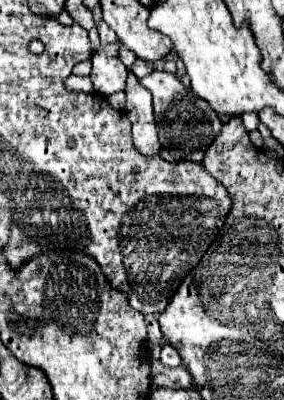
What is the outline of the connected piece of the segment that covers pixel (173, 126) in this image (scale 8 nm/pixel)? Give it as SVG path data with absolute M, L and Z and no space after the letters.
M153 70L149 76L141 78L141 84L153 94L155 124L161 146L173 150L177 158L201 162L205 150L211 146L211 142L221 130L221 122L215 110L203 98L195 96L195 92L183 86L175 74L169 74L165 70Z

